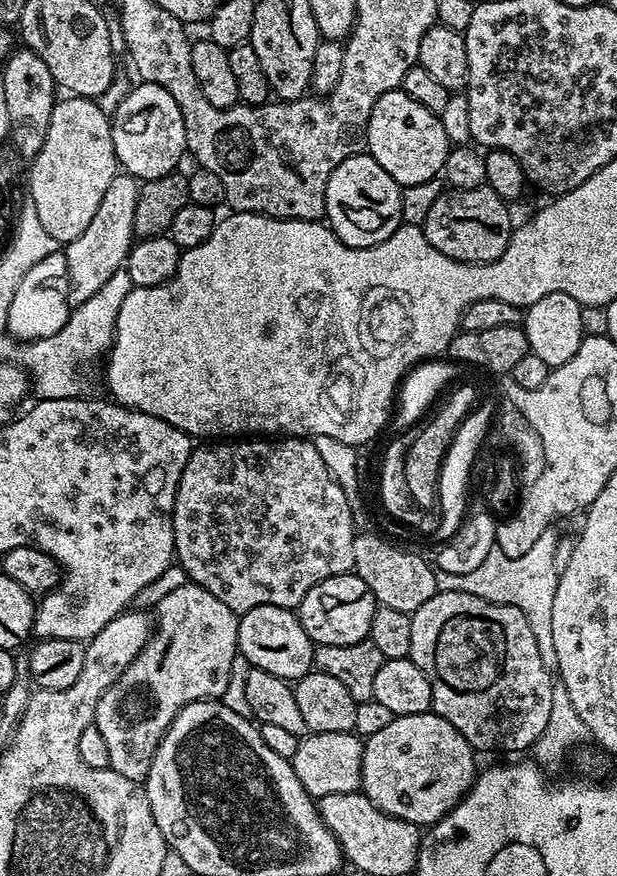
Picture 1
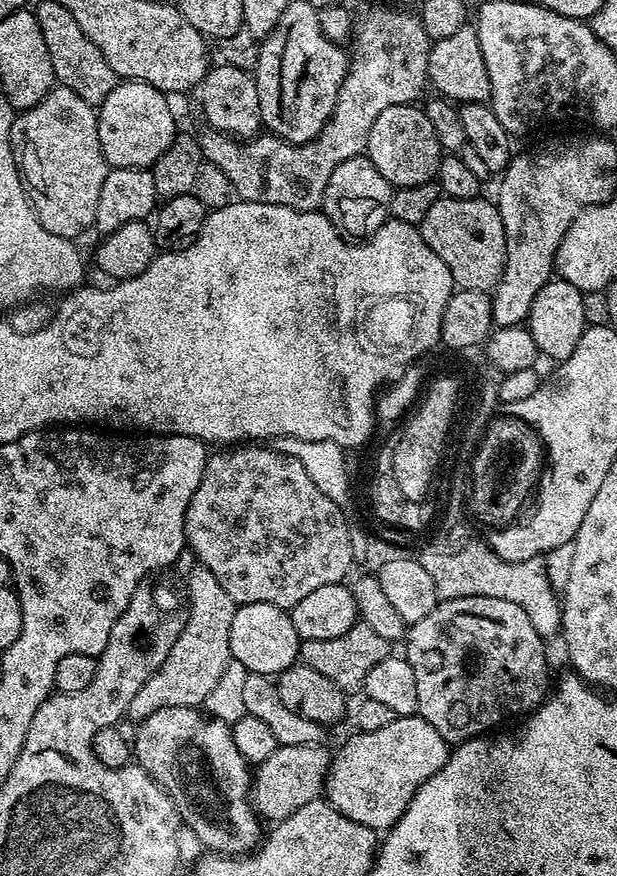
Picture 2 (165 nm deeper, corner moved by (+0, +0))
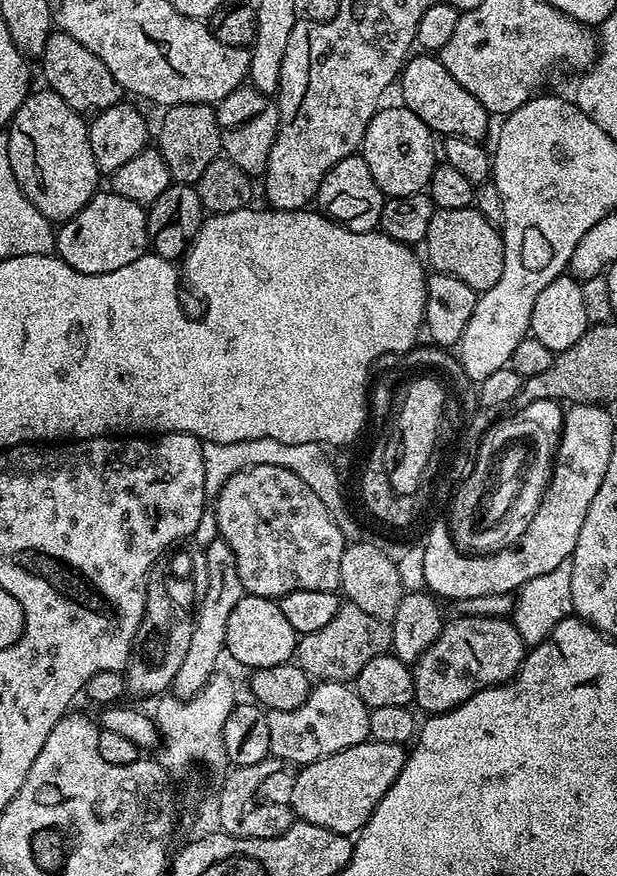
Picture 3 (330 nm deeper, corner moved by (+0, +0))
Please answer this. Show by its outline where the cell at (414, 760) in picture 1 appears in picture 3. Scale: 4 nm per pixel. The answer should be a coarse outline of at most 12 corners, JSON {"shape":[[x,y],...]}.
{"shape":[[366,739],[291,777],[296,820],[351,837],[406,748]]}

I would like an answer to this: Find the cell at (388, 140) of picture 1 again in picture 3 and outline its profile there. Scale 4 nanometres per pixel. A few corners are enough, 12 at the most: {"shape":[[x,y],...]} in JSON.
{"shape":[[381,107],[362,155],[385,197],[423,192],[434,133],[409,108]]}

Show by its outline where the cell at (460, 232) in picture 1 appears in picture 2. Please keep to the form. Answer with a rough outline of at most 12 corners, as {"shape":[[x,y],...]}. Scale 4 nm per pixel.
{"shape":[[441,195],[418,227],[457,289],[491,293],[507,260],[497,205]]}

